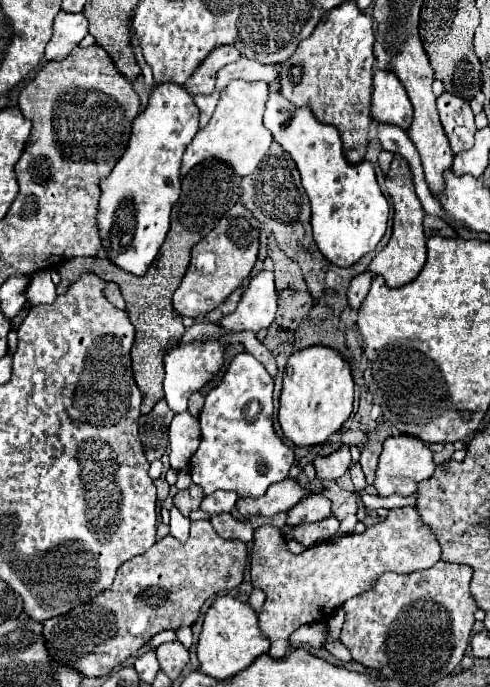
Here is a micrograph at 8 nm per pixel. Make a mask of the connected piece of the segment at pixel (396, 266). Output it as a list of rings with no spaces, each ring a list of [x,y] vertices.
[[[394,155],[394,161],[390,165],[390,171],[386,173],[386,189],[394,203],[394,233],[386,245],[384,251],[380,251],[368,269],[374,275],[382,275],[390,287],[402,287],[416,279],[416,275],[422,271],[426,261],[426,237],[422,231],[422,219],[424,209],[416,197],[414,183],[410,179],[410,169],[406,167],[406,161],[400,155]]]

